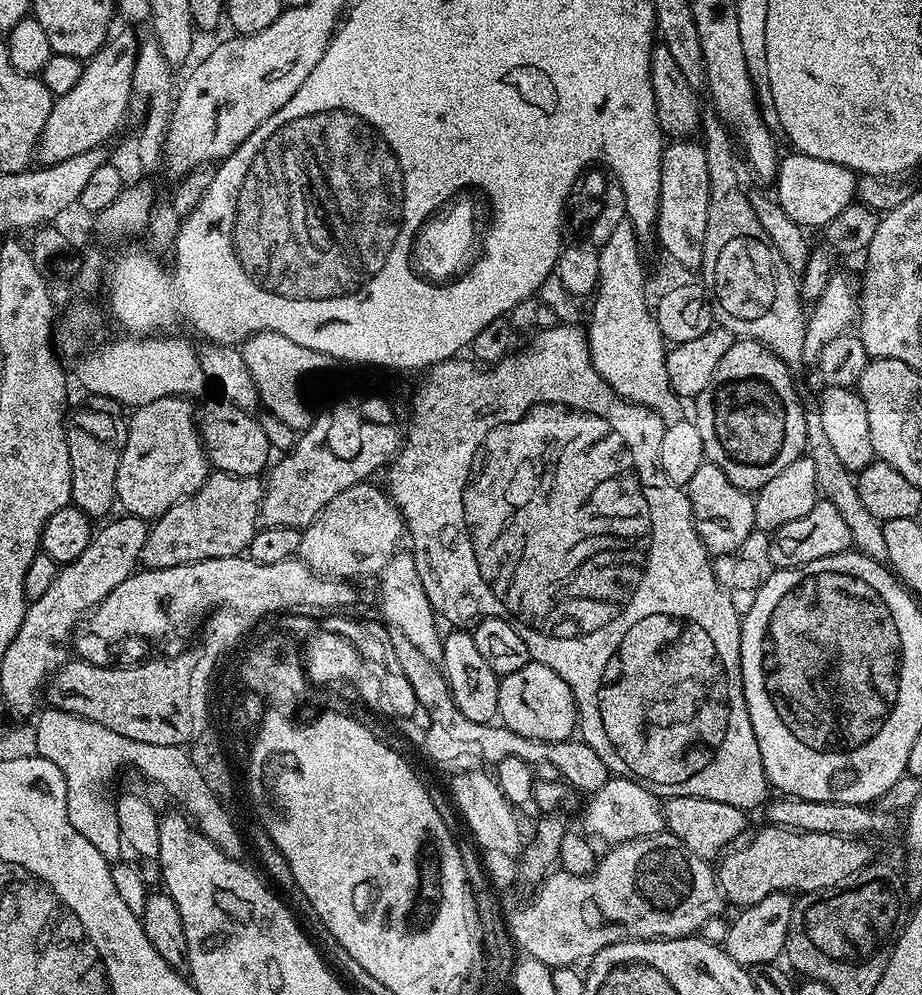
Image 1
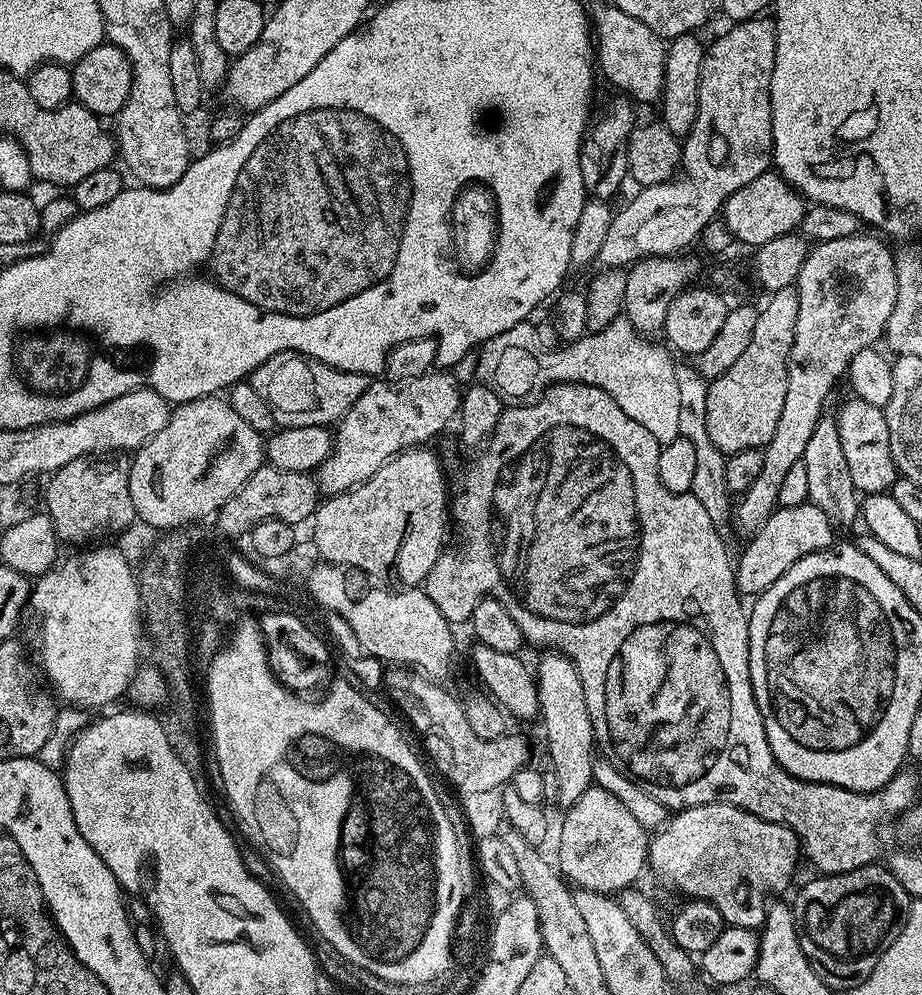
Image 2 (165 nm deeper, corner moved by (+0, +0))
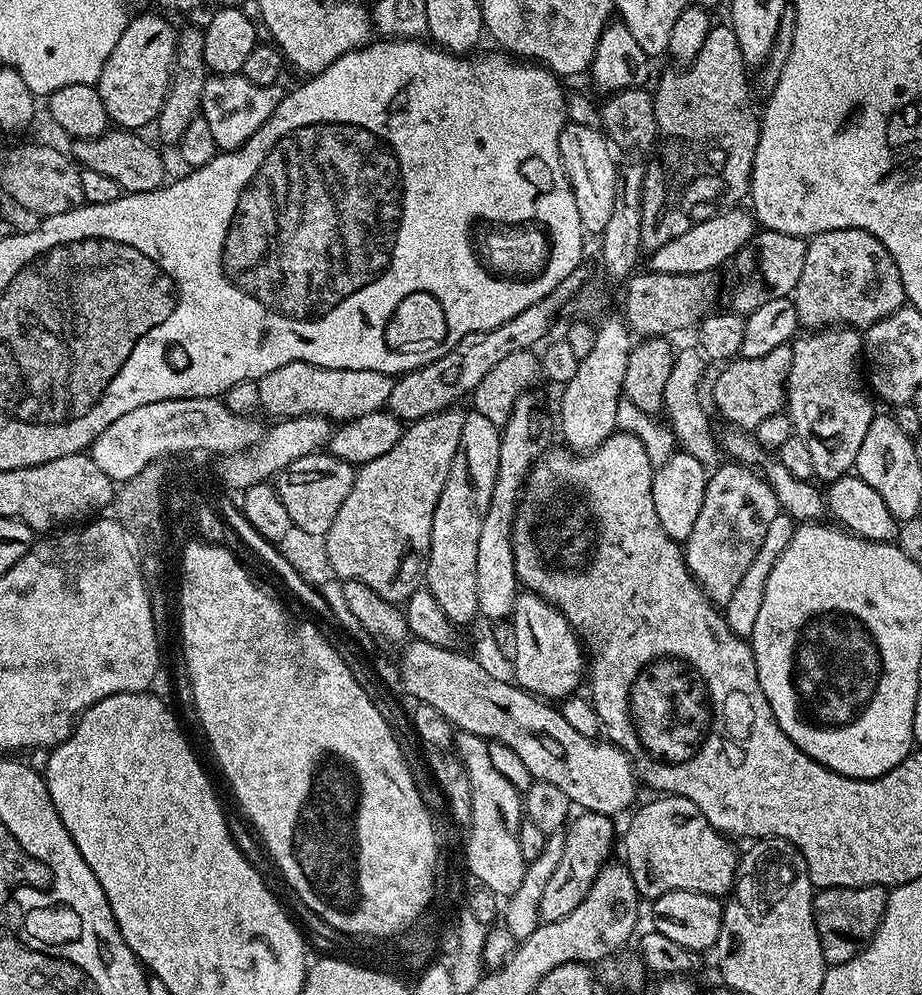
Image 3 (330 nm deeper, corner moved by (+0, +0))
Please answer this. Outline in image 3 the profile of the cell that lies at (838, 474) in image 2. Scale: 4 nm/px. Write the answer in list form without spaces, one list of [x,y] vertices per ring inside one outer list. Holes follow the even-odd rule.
[[[829,326],[801,338],[792,346],[791,370],[785,388],[786,411],[792,420],[795,435],[800,436],[809,447],[815,477],[829,484],[847,475],[855,467],[859,447],[862,446],[870,422],[876,415],[872,404],[873,397],[864,375],[863,337],[857,329]]]

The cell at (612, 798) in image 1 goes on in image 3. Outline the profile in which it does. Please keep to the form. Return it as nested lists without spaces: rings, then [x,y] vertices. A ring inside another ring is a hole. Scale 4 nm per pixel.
[[[581,811],[580,817],[573,819],[563,833],[564,849],[562,862],[558,862],[558,870],[554,870],[550,882],[546,882],[546,890],[542,893],[540,903],[540,919],[561,920],[566,918],[586,898],[590,886],[596,880],[596,875],[601,872],[605,864],[609,863],[612,852],[612,839],[617,839],[618,832],[612,829],[613,817],[603,816],[597,812]]]

